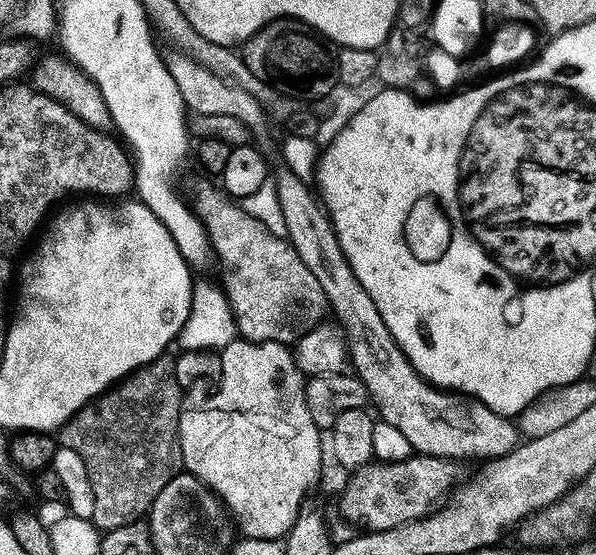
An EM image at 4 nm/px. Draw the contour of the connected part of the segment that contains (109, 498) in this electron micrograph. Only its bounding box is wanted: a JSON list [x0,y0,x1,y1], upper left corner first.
[58,355,184,532]

